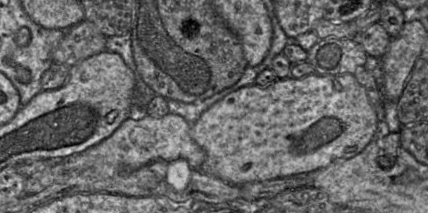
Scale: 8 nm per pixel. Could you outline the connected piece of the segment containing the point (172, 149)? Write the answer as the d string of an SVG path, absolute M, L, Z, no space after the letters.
M168 112L162 117L146 115L140 119L126 119L115 132L99 144L72 156L56 160L44 171L35 173L26 178L24 192L32 195L41 192L53 184L67 172L85 169L95 169L106 175L114 175L121 169L137 169L154 160L174 161L185 159L190 168L201 170L205 160L204 150L193 140L190 135L191 124L182 116Z

